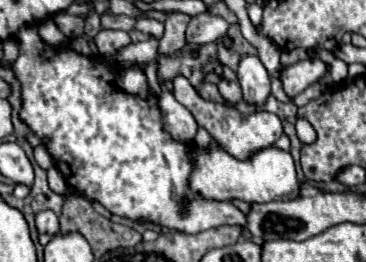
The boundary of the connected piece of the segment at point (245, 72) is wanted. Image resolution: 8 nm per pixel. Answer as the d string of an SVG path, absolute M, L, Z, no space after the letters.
M246 56L238 66L238 82L242 86L244 102L262 106L270 96L270 76L258 56Z

